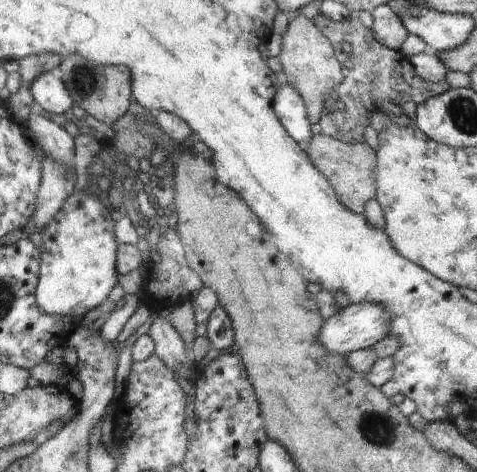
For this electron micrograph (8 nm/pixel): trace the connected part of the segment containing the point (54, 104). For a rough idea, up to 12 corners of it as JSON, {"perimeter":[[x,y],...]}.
{"perimeter":[[58,72],[33,85],[33,104],[66,114],[78,104]]}

